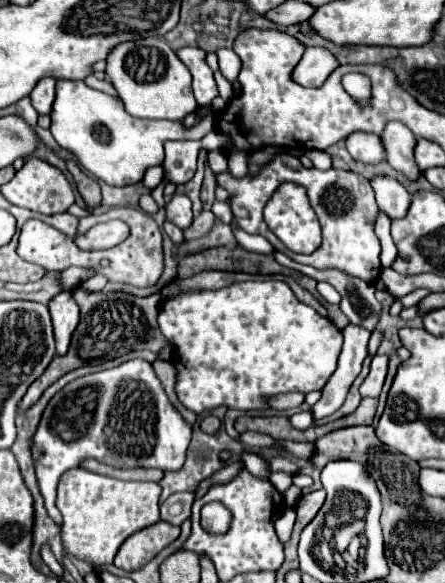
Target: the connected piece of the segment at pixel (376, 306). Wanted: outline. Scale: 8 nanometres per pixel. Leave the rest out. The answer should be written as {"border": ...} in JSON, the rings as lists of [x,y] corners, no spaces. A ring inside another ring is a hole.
{"border":[[[281,252],[273,254],[275,260],[291,270],[297,270],[313,280],[317,278],[325,278],[325,282],[329,282],[339,294],[341,294],[341,310],[343,314],[349,318],[351,324],[359,324],[367,330],[373,330],[377,320],[379,320],[379,312],[381,312],[381,304],[375,300],[375,286],[365,284],[359,278],[347,276],[343,272],[335,272],[335,270],[317,270],[311,266],[303,266],[293,262],[289,256],[283,256]]]}

